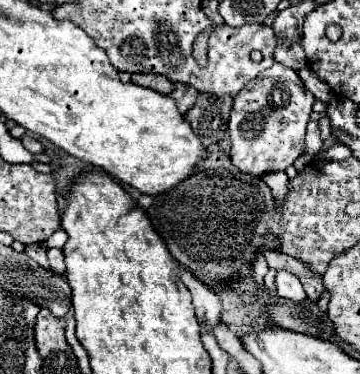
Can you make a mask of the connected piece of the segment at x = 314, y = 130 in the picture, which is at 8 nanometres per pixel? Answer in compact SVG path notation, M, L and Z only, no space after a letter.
M311 120L309 126L307 126L307 138L305 138L305 154L311 154L315 156L319 150L321 150L321 136L319 136L319 122L317 120Z

